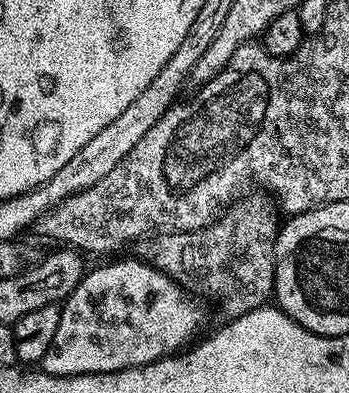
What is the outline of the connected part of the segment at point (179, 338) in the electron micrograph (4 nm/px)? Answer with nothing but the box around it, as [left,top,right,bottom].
[39,259,205,377]

